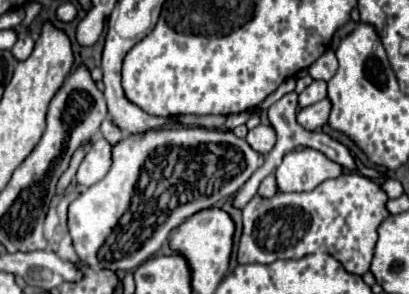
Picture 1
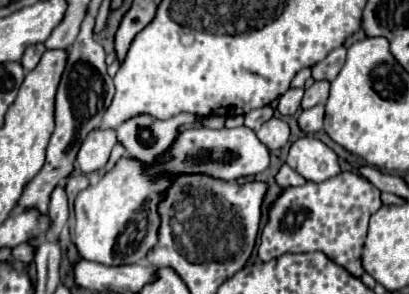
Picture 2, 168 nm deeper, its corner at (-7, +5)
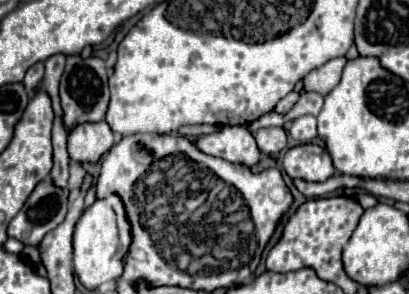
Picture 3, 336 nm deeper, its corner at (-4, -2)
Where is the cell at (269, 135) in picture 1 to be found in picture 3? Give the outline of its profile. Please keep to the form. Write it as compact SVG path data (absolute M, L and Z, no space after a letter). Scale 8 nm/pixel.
M260 128L256 132L256 144L264 154L278 154L286 148L284 128Z

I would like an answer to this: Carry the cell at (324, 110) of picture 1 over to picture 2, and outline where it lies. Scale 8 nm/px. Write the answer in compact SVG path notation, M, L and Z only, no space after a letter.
M315 105L311 109L305 109L301 115L299 115L299 127L305 131L305 133L315 133L323 127L323 113L325 113L325 105Z

